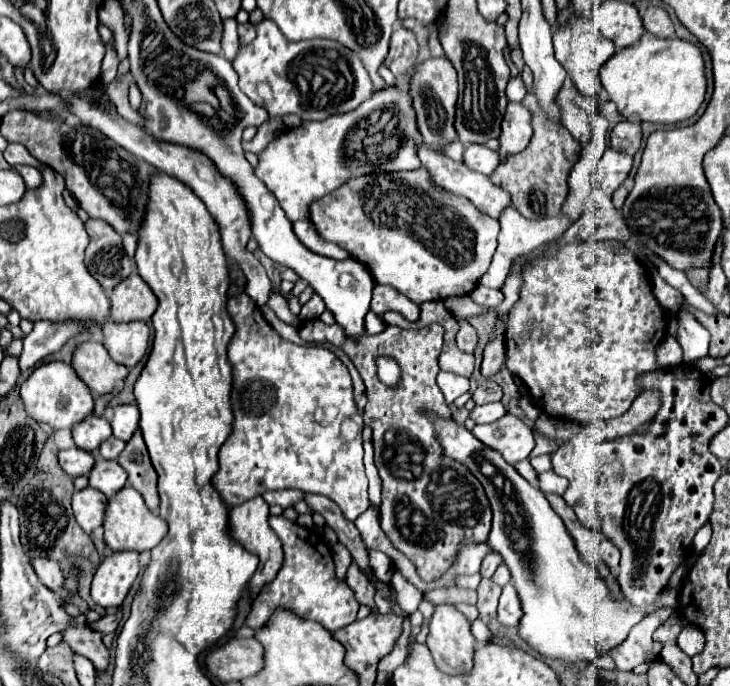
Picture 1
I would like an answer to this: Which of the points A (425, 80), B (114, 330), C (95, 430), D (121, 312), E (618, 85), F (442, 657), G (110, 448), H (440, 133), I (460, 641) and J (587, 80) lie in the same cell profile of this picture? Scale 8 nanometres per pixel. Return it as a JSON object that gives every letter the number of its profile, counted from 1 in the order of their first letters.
{"A":1,"B":2,"C":3,"D":4,"E":5,"F":6,"G":7,"H":1,"I":6,"J":8}

